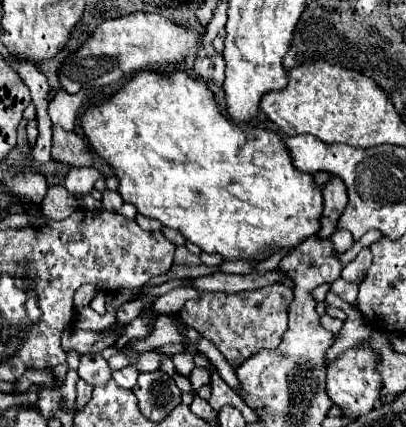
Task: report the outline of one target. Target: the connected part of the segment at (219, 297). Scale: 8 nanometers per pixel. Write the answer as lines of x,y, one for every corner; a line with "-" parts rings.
281,283
241,293
205,293
199,301
189,301
179,311
183,321
189,327
195,327
205,339
213,341
213,345
225,355
225,359
237,369
249,355
261,349
275,349
283,333
287,331
289,305
293,301
293,289

